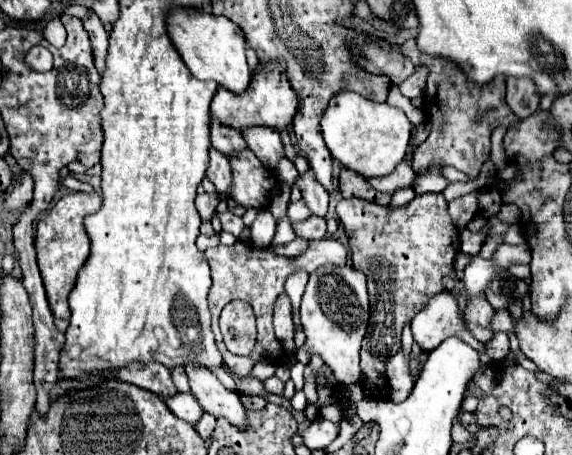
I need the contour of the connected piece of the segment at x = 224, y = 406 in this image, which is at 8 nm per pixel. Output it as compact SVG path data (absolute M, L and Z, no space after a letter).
M188 363L184 365L184 369L190 381L190 391L206 413L212 413L214 417L228 417L228 421L238 429L246 427L244 407L236 391L226 389L218 381L218 377L212 375L212 371L204 369L202 365Z

